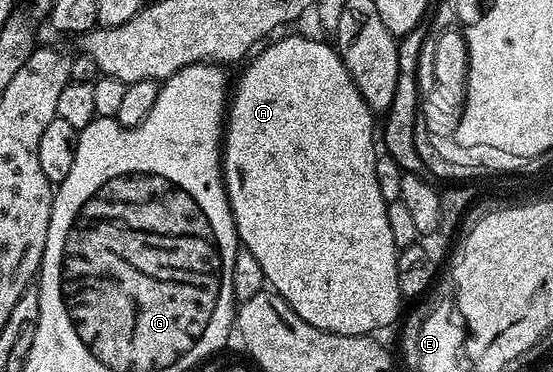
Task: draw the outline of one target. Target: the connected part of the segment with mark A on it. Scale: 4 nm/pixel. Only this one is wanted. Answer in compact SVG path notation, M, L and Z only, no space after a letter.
M288 35L285 39L275 39L264 45L269 47L261 46L243 64L244 72L241 73L237 83L235 80L234 90L231 92L230 102L226 108L222 140L224 188L230 201L239 246L243 250L254 253L254 261L262 265L265 284L283 297L290 305L290 309L294 309L294 313L302 317L302 321L323 331L339 335L380 333L376 331L390 326L396 318L401 318L402 296L398 289L398 261L396 260L398 248L394 245L394 237L390 233L390 221L386 217L388 202L384 200L378 189L378 173L374 173L378 154L378 139L377 136L376 139L372 136L374 113L368 108L366 101L362 101L362 93L358 93L358 85L354 85L346 65L340 60L340 54L331 42L323 43L322 40L311 39L308 35Z

